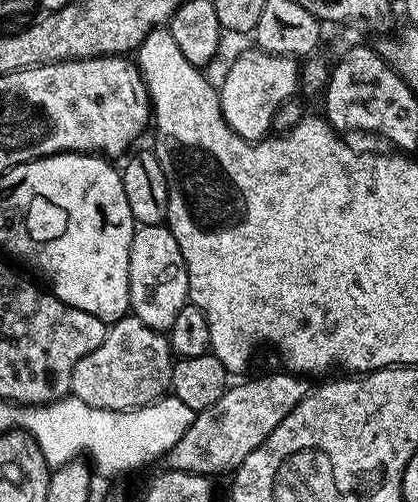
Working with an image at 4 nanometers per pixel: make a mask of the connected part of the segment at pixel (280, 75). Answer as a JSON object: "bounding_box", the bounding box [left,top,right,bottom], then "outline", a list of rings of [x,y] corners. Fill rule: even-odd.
{"bounding_box":[218,49,300,141],"outline":[[[257,49],[242,51],[231,61],[220,82],[218,100],[224,121],[228,121],[230,128],[240,137],[251,141],[265,139],[272,117],[276,117],[276,109],[280,109],[284,101],[295,98],[299,87],[300,67],[291,56],[273,55]]]}

